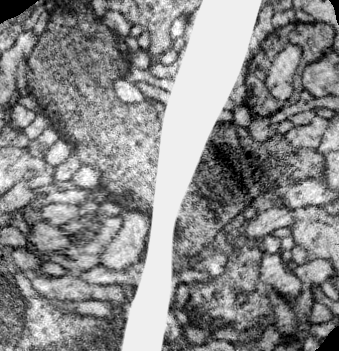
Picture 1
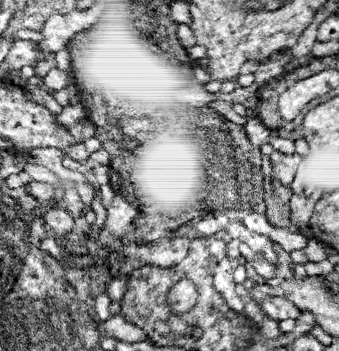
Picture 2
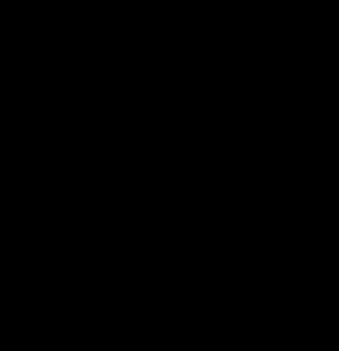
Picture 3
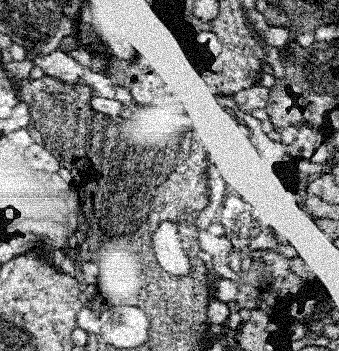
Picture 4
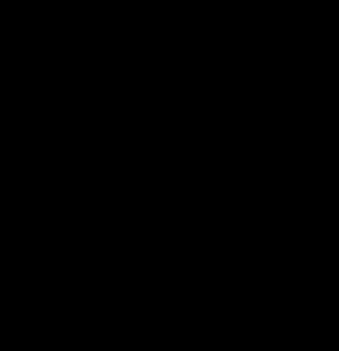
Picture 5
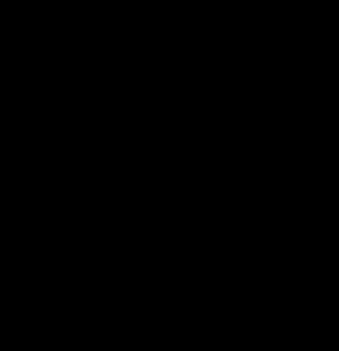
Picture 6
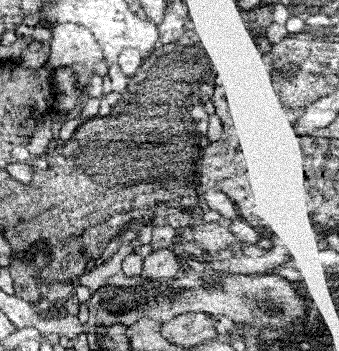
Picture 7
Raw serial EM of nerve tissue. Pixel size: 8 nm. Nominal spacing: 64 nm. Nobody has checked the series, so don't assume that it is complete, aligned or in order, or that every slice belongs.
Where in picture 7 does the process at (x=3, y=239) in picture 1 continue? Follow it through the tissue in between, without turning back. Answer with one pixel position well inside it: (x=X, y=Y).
(x=191, y=329)

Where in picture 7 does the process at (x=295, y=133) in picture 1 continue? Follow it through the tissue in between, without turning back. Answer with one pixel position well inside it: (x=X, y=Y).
(x=129, y=59)

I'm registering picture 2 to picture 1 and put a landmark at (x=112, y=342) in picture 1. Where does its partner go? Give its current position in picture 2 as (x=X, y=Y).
(x=73, y=329)

